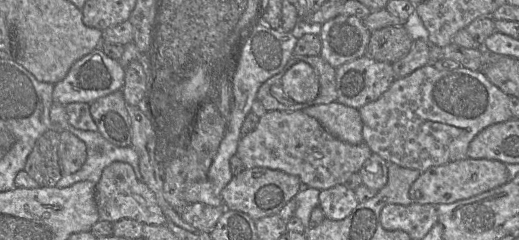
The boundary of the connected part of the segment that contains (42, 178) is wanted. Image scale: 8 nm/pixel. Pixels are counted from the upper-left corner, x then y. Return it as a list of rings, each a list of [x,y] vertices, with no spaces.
[[[48,130],[34,144],[27,157],[24,171],[40,187],[56,187],[62,177],[58,158],[59,132]]]

